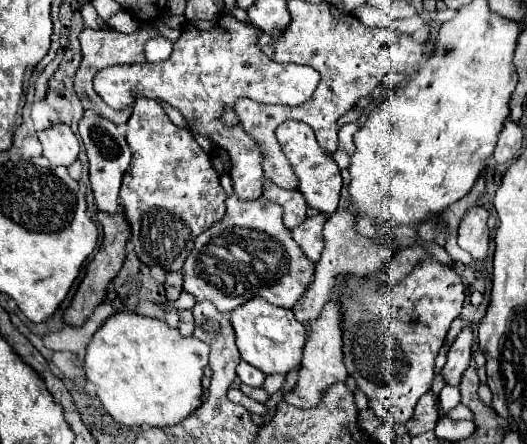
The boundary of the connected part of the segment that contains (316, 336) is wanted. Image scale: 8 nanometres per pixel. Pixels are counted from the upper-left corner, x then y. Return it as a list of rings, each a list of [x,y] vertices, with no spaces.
[[[335,299],[327,301],[321,315],[317,321],[311,321],[307,345],[303,351],[303,367],[299,371],[299,381],[295,389],[285,397],[289,405],[311,409],[317,407],[329,389],[329,385],[345,381],[347,379],[347,369],[343,365],[343,351],[341,351],[341,309]]]

